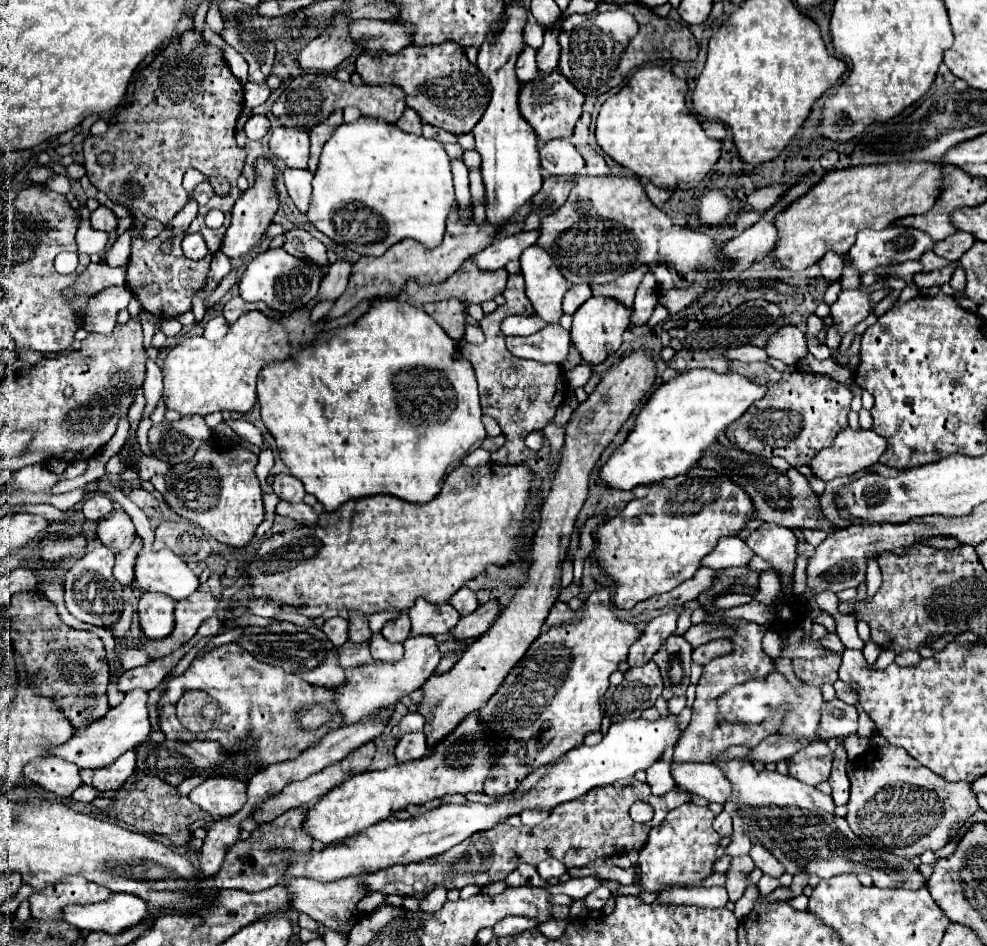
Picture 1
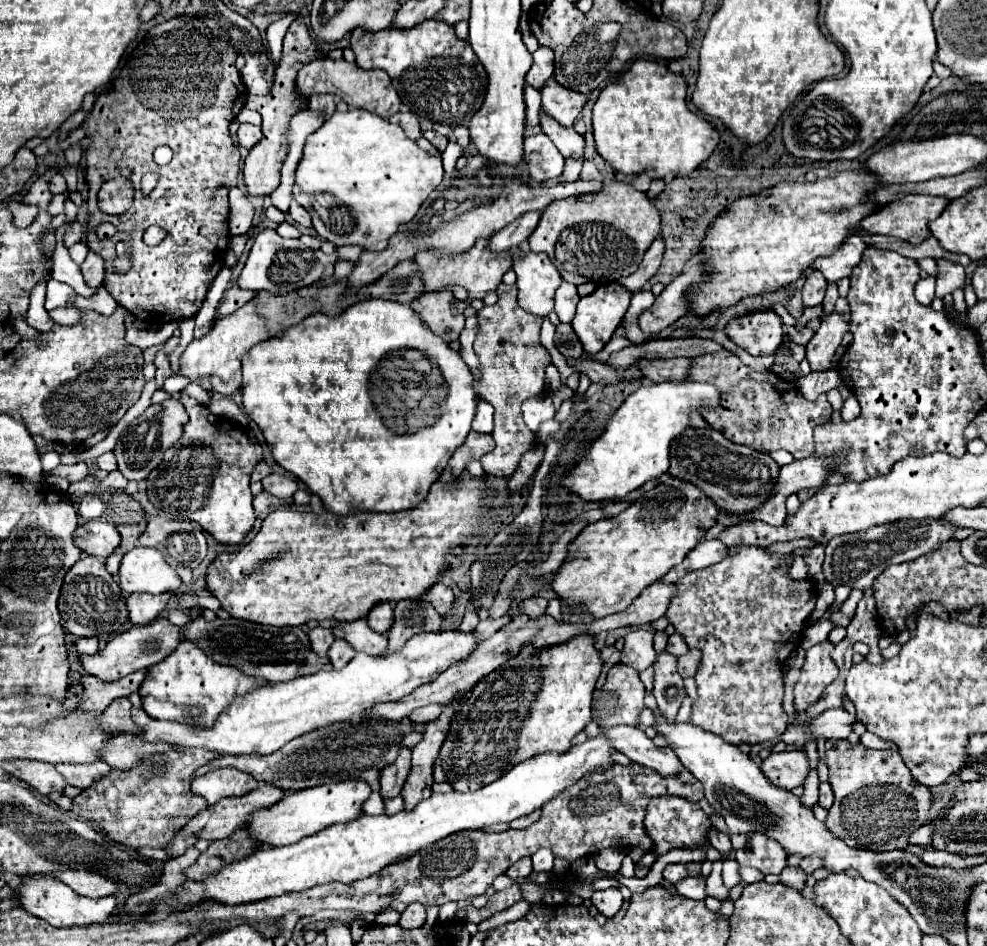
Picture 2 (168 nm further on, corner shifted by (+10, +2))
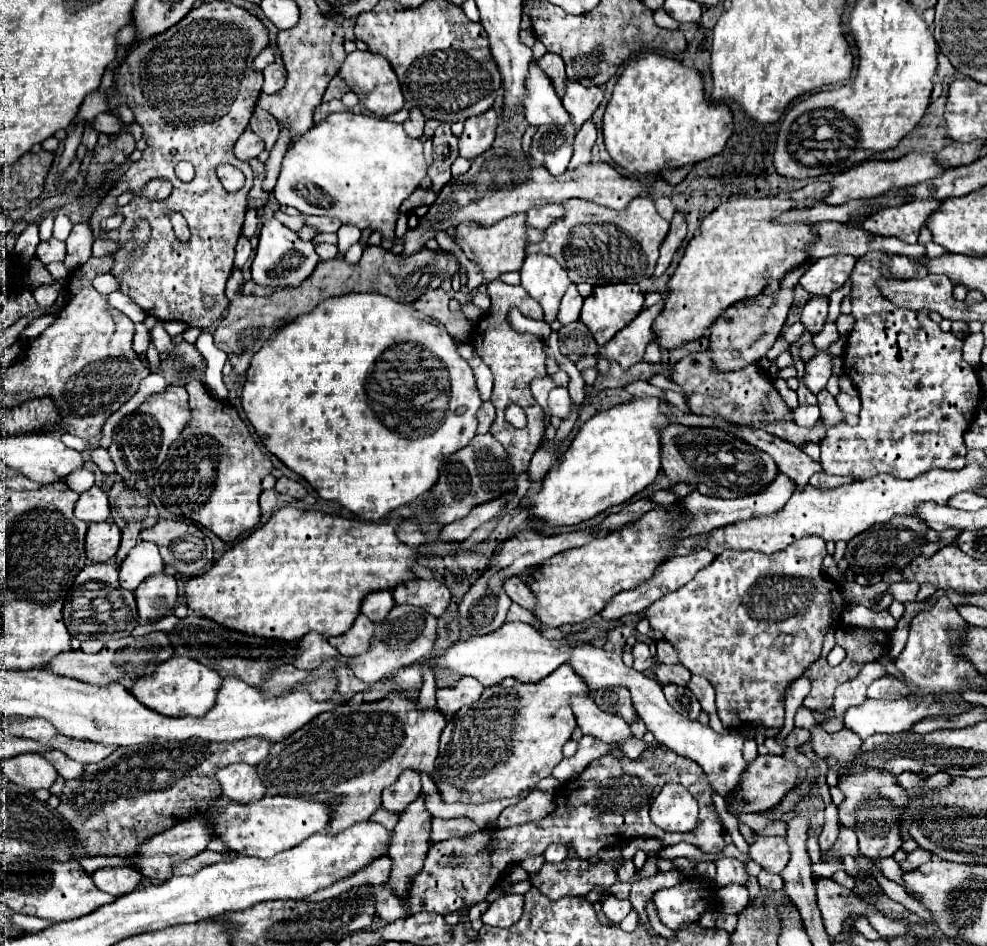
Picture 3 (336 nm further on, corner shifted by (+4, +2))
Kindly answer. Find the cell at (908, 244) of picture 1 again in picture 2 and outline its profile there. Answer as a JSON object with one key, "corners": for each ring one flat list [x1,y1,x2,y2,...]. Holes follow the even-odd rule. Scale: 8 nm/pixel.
{"corners":[[850,235,850,237,846,237,846,241,842,243,840,249,836,249,828,257,820,257,818,261,814,261,810,265,810,269,820,271,828,283,836,283,850,275,854,265,860,261,864,249,866,249,866,243,860,237]]}

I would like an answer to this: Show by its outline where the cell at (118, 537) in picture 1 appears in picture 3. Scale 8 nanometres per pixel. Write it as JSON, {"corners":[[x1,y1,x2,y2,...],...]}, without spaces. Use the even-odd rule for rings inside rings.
{"corners":[[114,521,92,523,86,533,86,557,90,561,110,561,120,545,120,529]]}

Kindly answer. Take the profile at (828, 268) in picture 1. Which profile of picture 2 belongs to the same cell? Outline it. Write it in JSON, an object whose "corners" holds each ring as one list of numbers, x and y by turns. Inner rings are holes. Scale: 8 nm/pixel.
{"corners":[[814,271,808,273,806,277,806,283,802,287,802,303,804,307,816,307,822,303,824,299,824,293,826,293,826,279]]}

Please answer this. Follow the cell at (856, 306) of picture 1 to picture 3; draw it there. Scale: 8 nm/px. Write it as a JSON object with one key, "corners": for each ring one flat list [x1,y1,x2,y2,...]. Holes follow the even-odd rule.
{"corners":[[818,349,818,353,806,363,804,383,812,393,818,393,826,387,828,379,832,377,832,355,828,351]]}

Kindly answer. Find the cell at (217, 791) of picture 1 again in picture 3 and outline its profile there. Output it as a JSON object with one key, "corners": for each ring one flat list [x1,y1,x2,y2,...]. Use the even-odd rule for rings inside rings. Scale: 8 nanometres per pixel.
{"corners":[[234,763,216,773,216,779,226,795,234,803,252,803,264,797,266,789,256,773,256,767,248,763]]}

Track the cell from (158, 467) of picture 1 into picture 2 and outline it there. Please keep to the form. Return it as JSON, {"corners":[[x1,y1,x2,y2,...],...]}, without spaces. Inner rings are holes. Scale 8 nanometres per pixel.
{"corners":[[110,451,110,453,100,455,100,457,96,459,96,465,98,465,100,471,106,471,106,473,114,471,114,469,116,469,116,457,114,457,114,453]]}

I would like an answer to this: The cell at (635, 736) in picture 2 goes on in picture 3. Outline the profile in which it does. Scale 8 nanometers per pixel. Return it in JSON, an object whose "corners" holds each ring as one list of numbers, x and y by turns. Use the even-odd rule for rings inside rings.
{"corners":[[572,697,572,711,576,713,578,727,584,735,592,735,604,743,634,739,630,725,618,715,600,711,592,697]]}

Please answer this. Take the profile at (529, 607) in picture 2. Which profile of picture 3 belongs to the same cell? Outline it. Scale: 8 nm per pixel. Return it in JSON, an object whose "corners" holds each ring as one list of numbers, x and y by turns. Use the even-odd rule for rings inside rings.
{"corners":[[512,577,504,583,504,591,508,593,508,597,518,603,520,607,528,609,528,611,534,611,536,607,536,595,530,591,530,587,520,579,520,577]]}

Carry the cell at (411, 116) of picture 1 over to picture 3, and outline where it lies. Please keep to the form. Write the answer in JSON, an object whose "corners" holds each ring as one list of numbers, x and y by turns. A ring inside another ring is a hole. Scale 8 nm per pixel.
{"corners":[[412,107,410,109,410,117,402,123,404,125,404,131,410,135,410,137,422,137,422,131,424,131,424,115,420,113,420,109]]}

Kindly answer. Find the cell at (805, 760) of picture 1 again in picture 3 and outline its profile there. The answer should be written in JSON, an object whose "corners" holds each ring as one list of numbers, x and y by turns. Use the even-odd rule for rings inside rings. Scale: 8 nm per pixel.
{"corners":[[758,755,746,769,738,791,732,799,726,799,730,805,728,811,742,811,742,813,762,813,766,809,772,809,780,803,780,799,796,785,798,781,798,765,794,761,788,761,784,755]]}

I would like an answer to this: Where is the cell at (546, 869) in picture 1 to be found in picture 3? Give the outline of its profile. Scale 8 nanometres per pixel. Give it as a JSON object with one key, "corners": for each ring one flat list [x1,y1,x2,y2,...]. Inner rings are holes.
{"corners":[[550,845,546,851,544,851,544,859,548,863,560,863,564,861,568,855,568,849,564,845]]}

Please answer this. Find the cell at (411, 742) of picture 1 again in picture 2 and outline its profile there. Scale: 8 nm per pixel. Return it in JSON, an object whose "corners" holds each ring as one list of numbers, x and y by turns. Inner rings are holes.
{"corners":[[402,747,396,761,382,771,382,777,380,777,382,799,390,799,390,797,400,795,408,773,410,773,410,749]]}

